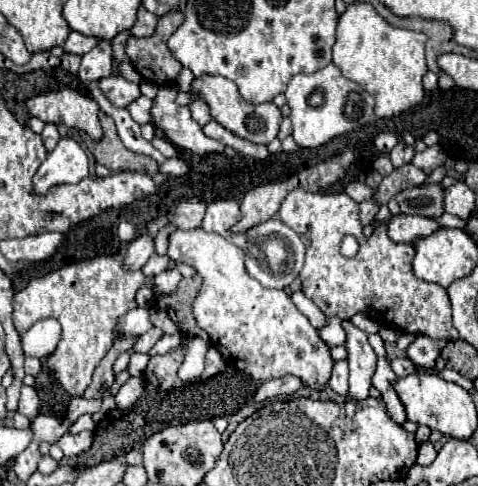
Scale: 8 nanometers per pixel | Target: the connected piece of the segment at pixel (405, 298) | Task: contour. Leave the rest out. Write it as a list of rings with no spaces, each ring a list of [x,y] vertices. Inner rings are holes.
[[[293,190],[281,202],[279,218],[297,234],[309,238],[303,269],[299,274],[303,282],[303,294],[311,298],[325,316],[351,318],[363,312],[385,326],[397,326],[401,332],[427,334],[435,340],[457,340],[459,332],[451,322],[449,296],[443,286],[429,284],[415,278],[411,260],[411,244],[395,244],[387,236],[385,224],[381,232],[375,230],[371,238],[365,238],[359,222],[359,204],[345,192],[341,194],[313,194],[305,190]],[[353,236],[359,242],[355,258],[341,254],[341,240]]]

